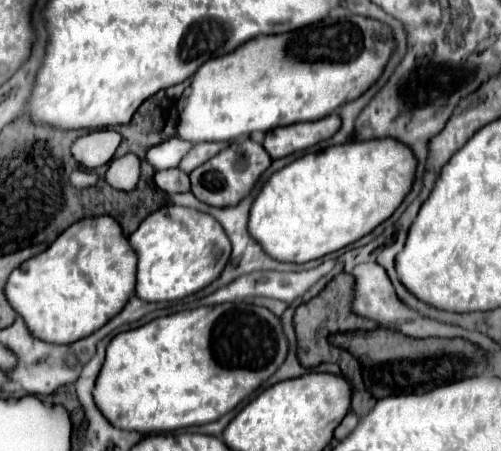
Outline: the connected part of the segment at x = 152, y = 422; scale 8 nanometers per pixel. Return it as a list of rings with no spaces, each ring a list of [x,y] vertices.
[[[236,302],[236,304],[220,304],[220,306],[202,306],[202,308],[194,308],[194,310],[184,310],[172,316],[164,316],[164,318],[156,318],[140,328],[128,330],[128,332],[120,332],[118,336],[112,338],[112,342],[106,348],[106,358],[102,364],[102,370],[96,378],[96,386],[94,386],[94,402],[98,406],[98,410],[106,416],[106,420],[120,428],[120,430],[136,430],[142,434],[156,434],[156,432],[174,432],[180,428],[188,428],[188,426],[198,426],[198,424],[208,424],[218,420],[220,416],[224,416],[226,412],[234,410],[248,394],[252,394],[264,380],[268,380],[284,362],[286,358],[286,350],[288,350],[288,342],[282,334],[282,326],[280,320],[266,308],[262,306],[254,306],[254,304],[246,304],[246,302]]]

